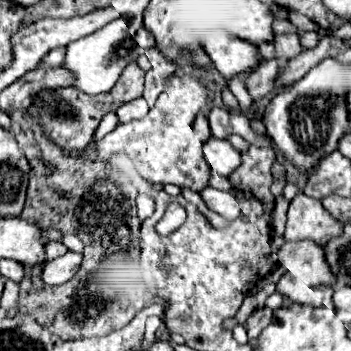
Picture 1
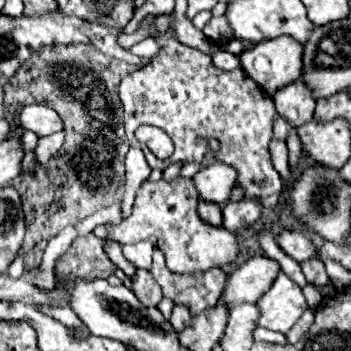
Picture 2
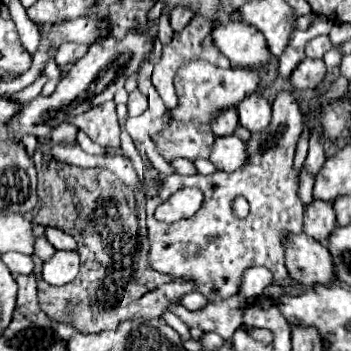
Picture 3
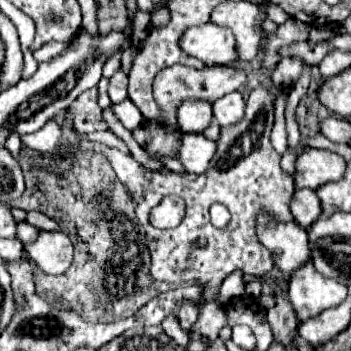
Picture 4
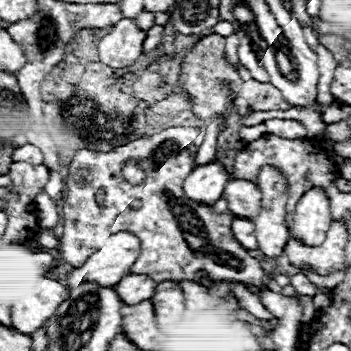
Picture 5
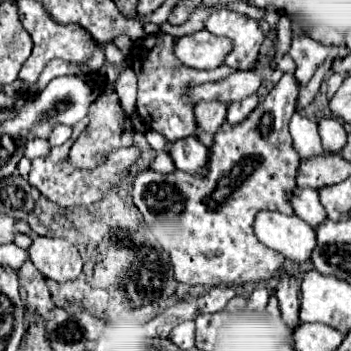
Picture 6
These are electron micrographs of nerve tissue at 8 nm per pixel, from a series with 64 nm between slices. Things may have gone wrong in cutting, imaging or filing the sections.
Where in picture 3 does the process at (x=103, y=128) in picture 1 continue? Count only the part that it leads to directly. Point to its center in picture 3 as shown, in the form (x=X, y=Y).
(x=137, y=102)

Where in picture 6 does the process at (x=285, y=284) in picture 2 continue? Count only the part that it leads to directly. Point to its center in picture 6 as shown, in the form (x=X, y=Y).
(x=249, y=35)

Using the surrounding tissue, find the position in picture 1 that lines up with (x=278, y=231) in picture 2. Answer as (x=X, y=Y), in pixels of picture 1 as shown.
(x=257, y=93)

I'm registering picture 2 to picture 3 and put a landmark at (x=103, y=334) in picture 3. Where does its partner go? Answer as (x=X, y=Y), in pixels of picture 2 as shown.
(x=72, y=42)

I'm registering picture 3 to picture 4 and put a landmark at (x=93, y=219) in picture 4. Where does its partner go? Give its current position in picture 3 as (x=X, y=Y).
(x=97, y=233)

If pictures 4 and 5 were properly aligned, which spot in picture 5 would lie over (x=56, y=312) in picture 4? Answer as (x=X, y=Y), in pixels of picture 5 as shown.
(x=56, y=42)

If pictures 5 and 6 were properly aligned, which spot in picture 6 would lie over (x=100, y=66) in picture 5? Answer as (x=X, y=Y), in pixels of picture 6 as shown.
(x=82, y=278)

